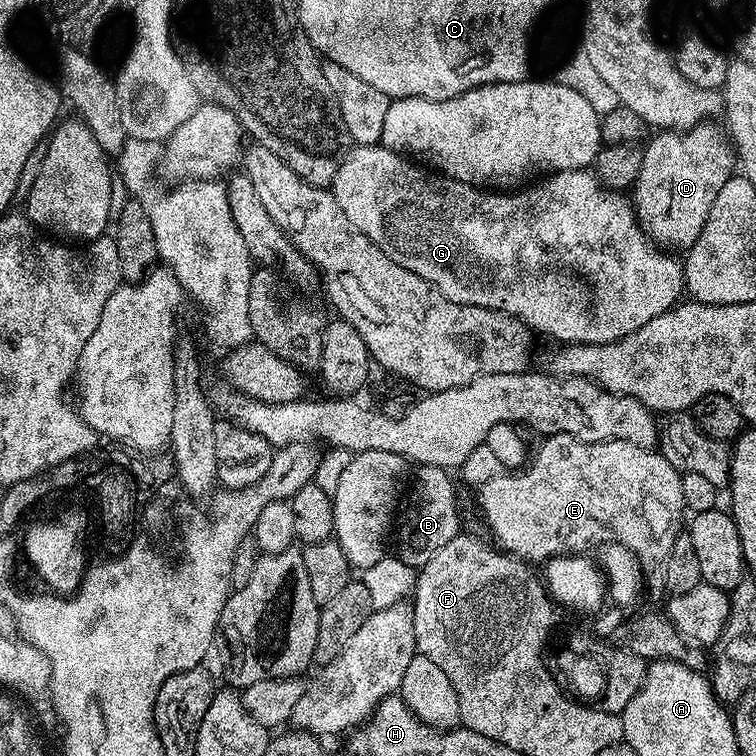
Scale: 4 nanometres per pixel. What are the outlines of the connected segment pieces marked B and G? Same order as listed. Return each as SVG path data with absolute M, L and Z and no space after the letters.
M421 464L415 469L410 480L412 493L407 493L408 509L404 512L404 521L400 524L400 533L396 536L396 559L406 562L406 566L414 569L423 568L450 538L461 535L460 508L456 505L456 488L452 485L449 469Z
M361 144L351 150L352 153L349 151L341 159L330 185L331 194L338 206L342 206L346 218L350 218L354 227L366 234L370 242L374 242L386 255L394 258L398 266L406 266L406 270L418 274L418 278L426 278L426 282L433 284L441 294L454 302L493 308L495 312L502 312L506 316L517 316L533 333L540 335L541 332L542 335L549 336L552 342L559 342L561 345L610 344L634 334L634 330L646 326L646 322L650 322L655 316L661 316L662 313L675 308L685 295L683 263L672 257L675 255L661 250L653 240L648 239L647 232L640 227L636 218L631 199L623 191L605 188L597 180L595 171L575 168L565 172L553 172L547 178L528 186L533 188L525 187L523 190L512 190L505 194L500 190L485 190L466 182L451 180L450 177L429 170L380 144Z

